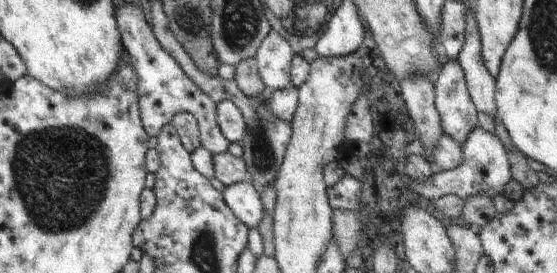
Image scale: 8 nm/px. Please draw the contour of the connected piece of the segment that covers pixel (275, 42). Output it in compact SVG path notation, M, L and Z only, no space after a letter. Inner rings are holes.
M270 29L257 49L257 70L266 87L283 90L292 86L289 69L296 55L289 41L282 34Z

